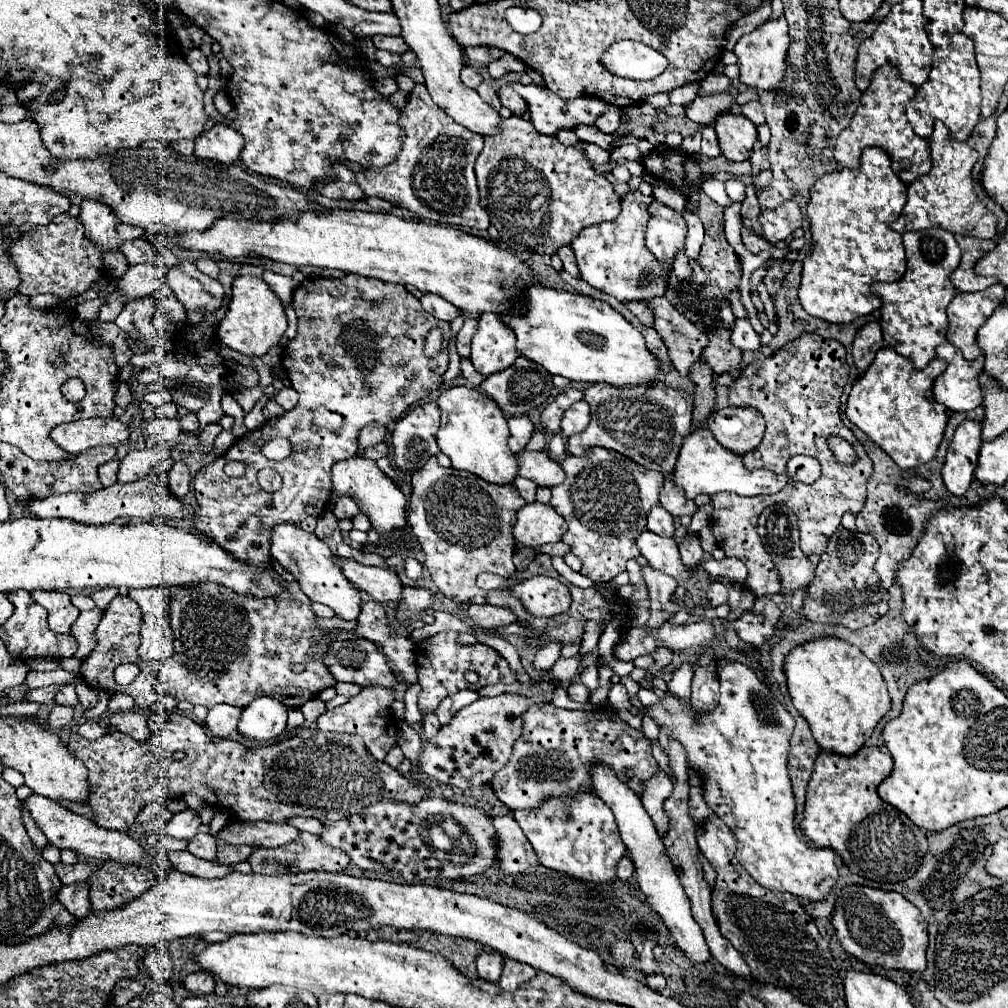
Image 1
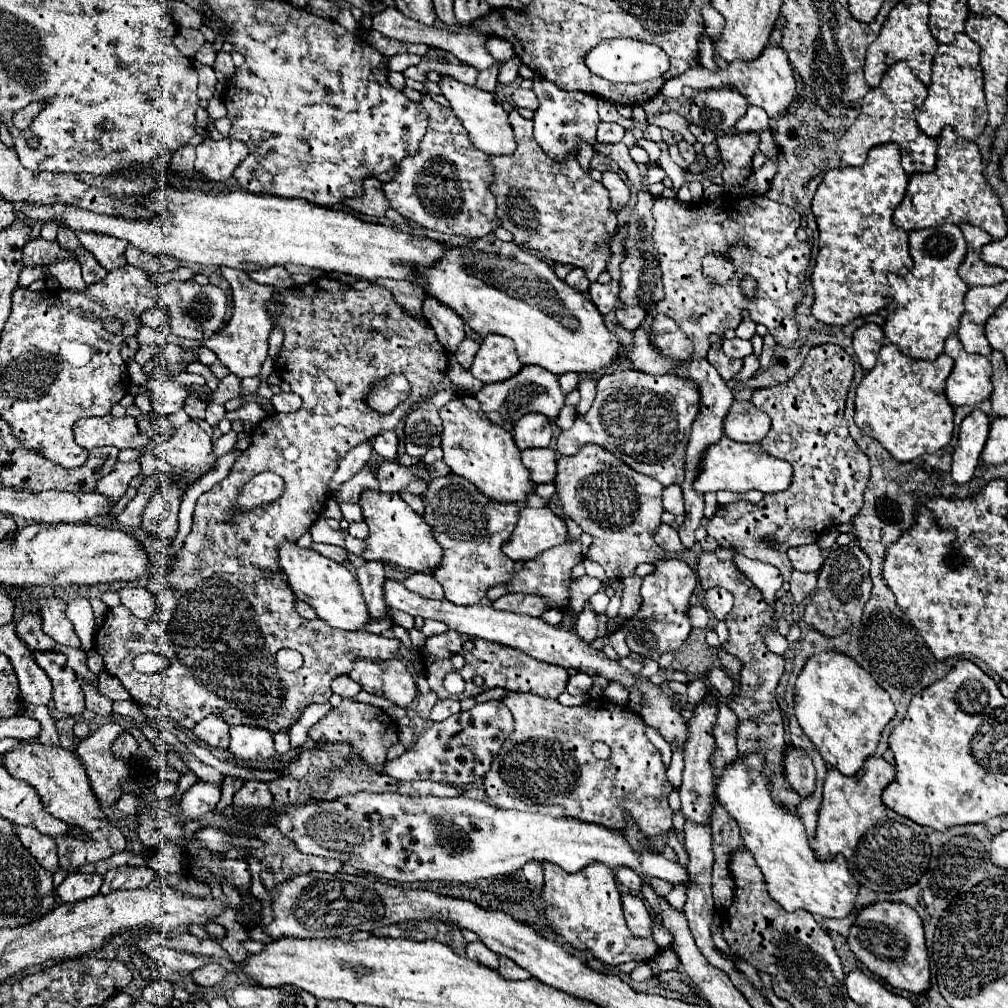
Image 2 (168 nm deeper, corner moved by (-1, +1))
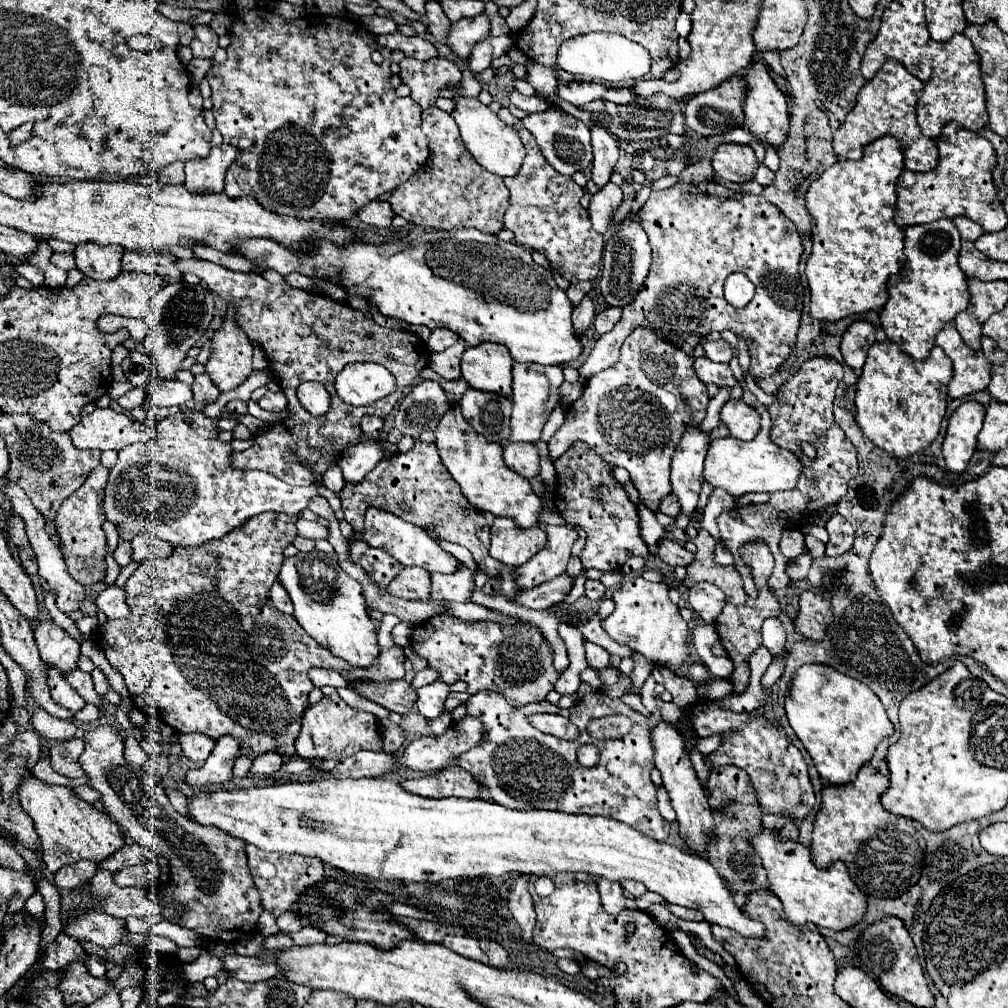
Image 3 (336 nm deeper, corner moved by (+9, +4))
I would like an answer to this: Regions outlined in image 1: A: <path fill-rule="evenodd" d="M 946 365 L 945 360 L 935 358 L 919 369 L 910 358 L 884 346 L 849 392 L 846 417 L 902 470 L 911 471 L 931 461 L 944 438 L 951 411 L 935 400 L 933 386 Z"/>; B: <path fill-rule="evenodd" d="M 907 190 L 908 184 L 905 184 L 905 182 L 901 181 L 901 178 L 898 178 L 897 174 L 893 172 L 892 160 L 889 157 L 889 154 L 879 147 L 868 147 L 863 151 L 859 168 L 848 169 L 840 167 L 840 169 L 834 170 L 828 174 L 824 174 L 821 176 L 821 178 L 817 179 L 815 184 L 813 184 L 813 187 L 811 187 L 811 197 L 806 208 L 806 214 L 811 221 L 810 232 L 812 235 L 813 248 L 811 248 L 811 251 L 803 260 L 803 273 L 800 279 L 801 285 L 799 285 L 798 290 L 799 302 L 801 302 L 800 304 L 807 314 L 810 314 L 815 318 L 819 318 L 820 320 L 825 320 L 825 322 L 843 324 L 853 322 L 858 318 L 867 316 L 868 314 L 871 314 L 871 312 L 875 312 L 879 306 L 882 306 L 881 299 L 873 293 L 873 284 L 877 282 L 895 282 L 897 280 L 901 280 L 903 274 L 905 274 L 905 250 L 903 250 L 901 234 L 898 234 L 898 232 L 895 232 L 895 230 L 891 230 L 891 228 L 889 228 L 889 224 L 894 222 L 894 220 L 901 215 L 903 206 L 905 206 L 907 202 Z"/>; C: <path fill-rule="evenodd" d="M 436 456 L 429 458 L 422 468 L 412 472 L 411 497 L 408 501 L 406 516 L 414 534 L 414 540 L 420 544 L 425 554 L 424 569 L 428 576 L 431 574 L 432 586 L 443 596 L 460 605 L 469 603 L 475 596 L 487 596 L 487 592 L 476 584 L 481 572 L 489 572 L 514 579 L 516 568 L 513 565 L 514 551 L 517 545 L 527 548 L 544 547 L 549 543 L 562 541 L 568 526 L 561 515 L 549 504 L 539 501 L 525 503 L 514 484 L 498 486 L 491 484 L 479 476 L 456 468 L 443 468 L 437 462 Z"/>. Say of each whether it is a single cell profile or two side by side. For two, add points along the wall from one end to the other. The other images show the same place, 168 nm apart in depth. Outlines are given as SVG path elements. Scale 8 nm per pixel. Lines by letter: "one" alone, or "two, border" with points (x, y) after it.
A: one
B: one
C: two, border (526, 503), (516, 512), (516, 520), (512, 525), (512, 537), (517, 544)

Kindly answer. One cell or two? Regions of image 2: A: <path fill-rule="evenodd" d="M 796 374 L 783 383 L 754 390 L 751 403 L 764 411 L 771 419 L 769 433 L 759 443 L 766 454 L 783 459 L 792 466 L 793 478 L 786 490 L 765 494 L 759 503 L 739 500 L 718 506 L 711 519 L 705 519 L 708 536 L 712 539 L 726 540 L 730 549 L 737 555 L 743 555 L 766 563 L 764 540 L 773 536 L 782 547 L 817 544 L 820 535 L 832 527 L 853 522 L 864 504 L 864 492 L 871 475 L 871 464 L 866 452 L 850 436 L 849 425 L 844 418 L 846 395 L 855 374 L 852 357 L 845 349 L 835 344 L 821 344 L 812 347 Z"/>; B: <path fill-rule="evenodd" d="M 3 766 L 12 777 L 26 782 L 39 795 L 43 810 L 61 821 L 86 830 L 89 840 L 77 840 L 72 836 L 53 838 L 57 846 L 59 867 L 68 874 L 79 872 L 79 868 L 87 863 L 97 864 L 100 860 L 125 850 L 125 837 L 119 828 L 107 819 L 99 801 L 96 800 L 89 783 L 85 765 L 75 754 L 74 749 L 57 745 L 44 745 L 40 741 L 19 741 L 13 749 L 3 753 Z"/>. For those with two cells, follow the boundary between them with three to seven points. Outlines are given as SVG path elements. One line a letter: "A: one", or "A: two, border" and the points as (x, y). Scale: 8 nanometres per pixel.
A: one
B: one

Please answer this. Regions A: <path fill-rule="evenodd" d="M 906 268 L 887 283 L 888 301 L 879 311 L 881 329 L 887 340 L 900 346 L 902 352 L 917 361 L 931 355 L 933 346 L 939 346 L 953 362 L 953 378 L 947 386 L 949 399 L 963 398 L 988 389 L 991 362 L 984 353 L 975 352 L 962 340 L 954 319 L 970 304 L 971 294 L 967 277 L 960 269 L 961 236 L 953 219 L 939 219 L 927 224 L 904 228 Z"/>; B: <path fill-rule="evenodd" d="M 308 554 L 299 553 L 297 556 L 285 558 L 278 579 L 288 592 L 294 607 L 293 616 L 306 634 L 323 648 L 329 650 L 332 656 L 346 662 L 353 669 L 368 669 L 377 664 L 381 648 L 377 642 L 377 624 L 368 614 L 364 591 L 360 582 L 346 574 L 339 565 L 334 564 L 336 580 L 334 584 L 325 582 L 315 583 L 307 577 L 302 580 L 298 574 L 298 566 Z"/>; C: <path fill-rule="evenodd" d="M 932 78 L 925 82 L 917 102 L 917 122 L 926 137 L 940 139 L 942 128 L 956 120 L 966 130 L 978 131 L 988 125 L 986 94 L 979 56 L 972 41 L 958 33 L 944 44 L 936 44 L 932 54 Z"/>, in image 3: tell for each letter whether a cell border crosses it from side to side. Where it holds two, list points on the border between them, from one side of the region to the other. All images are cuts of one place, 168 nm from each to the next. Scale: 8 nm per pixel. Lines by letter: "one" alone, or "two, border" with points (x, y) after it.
A: two, border (952, 321), (935, 336), (935, 345)
B: one
C: one

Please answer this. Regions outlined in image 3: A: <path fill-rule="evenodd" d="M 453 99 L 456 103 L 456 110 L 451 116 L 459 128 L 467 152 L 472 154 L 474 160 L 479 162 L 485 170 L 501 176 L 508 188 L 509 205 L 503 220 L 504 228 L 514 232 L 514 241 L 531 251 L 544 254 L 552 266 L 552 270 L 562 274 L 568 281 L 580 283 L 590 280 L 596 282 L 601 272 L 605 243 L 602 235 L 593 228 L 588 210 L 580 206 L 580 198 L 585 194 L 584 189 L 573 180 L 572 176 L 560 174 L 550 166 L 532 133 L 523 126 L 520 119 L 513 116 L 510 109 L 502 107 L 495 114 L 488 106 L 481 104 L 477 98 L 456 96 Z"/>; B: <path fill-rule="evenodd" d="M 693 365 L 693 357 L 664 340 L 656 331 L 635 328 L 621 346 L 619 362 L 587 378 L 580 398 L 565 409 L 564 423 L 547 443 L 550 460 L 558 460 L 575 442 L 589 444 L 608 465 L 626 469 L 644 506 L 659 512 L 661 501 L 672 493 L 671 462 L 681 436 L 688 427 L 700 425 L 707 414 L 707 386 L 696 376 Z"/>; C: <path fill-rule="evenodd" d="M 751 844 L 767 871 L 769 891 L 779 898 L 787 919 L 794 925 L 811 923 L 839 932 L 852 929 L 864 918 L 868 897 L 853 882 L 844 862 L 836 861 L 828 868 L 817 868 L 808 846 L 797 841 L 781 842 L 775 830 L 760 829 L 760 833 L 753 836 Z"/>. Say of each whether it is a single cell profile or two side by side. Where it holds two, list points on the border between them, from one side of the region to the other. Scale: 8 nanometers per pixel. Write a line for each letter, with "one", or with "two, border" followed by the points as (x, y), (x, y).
A: two, border (497, 114), (517, 132), (524, 144), (524, 157), (519, 169), (513, 176), (503, 178)
B: one
C: one

